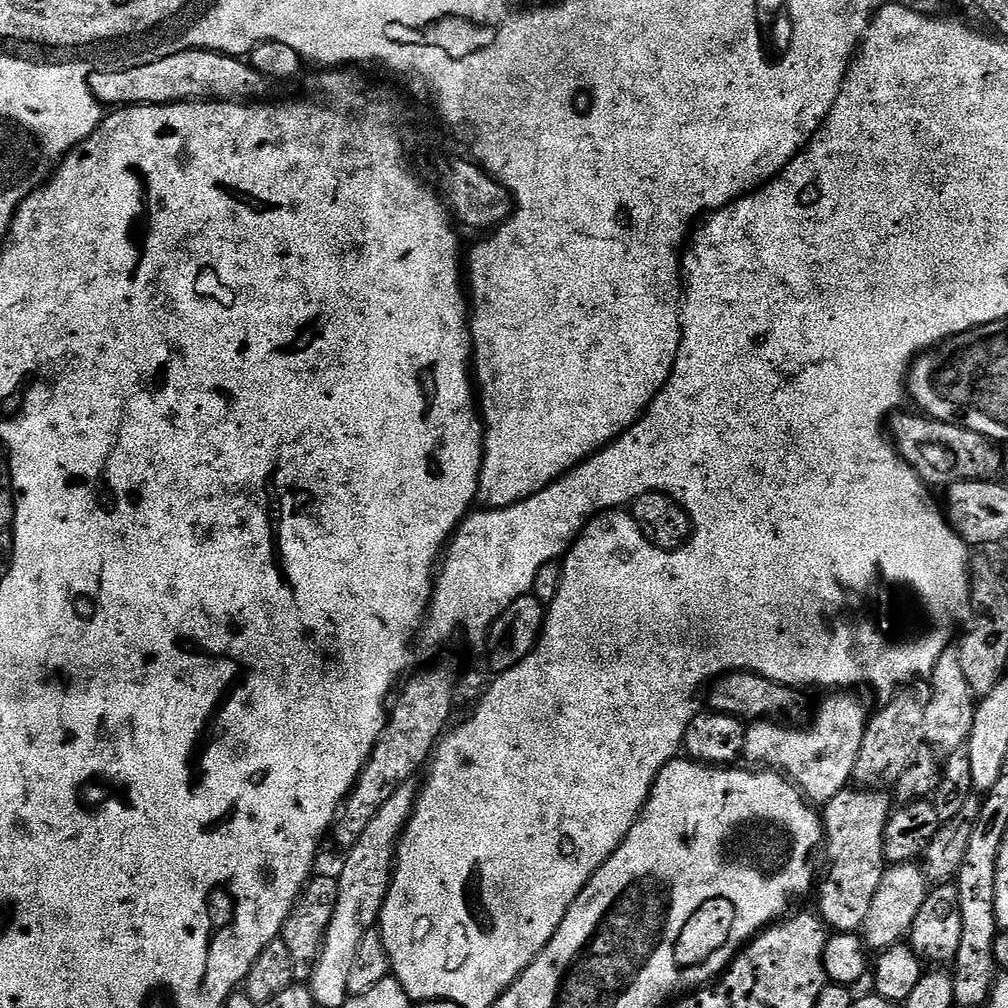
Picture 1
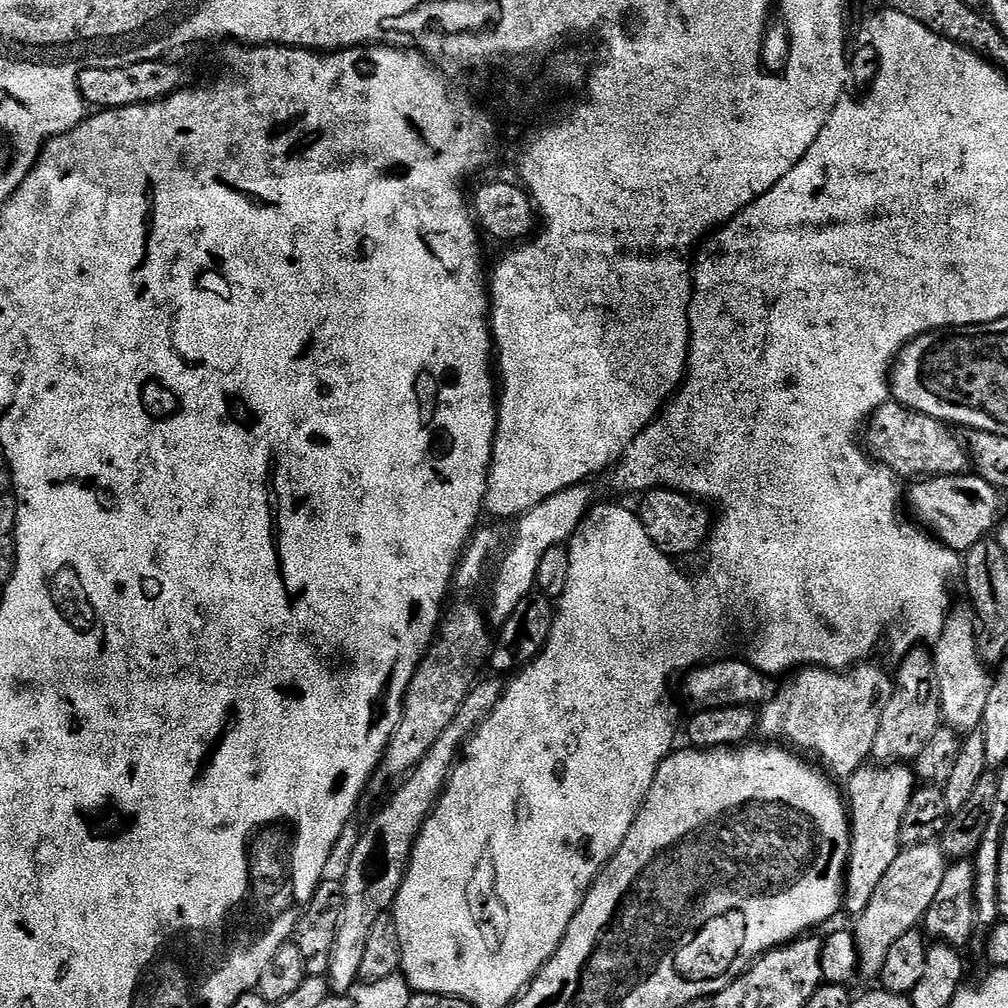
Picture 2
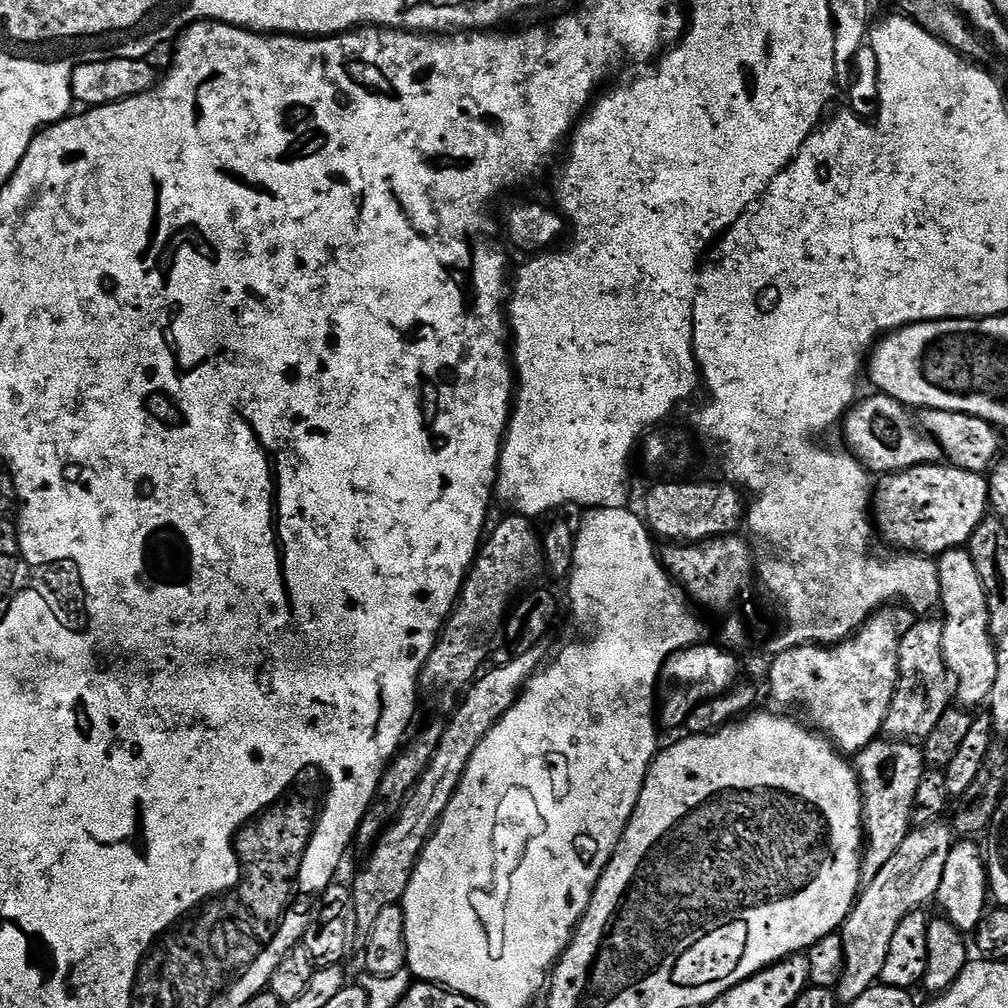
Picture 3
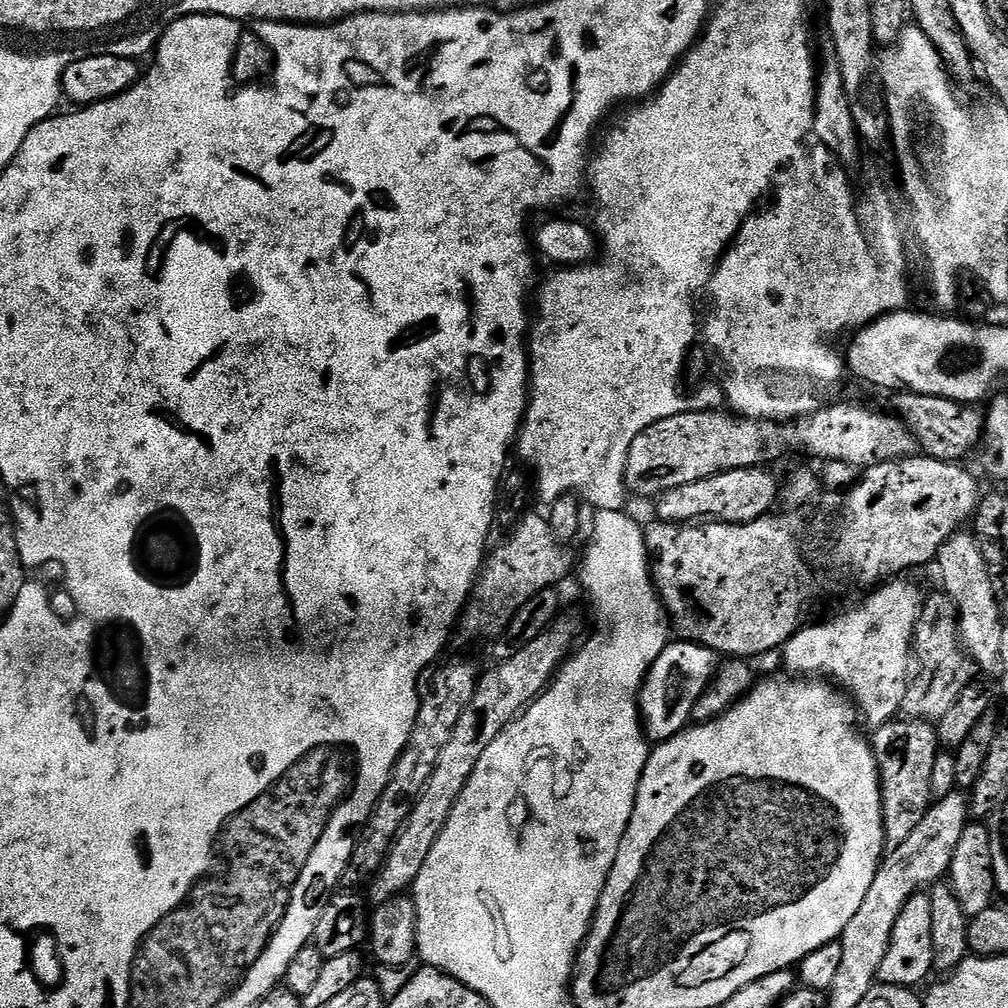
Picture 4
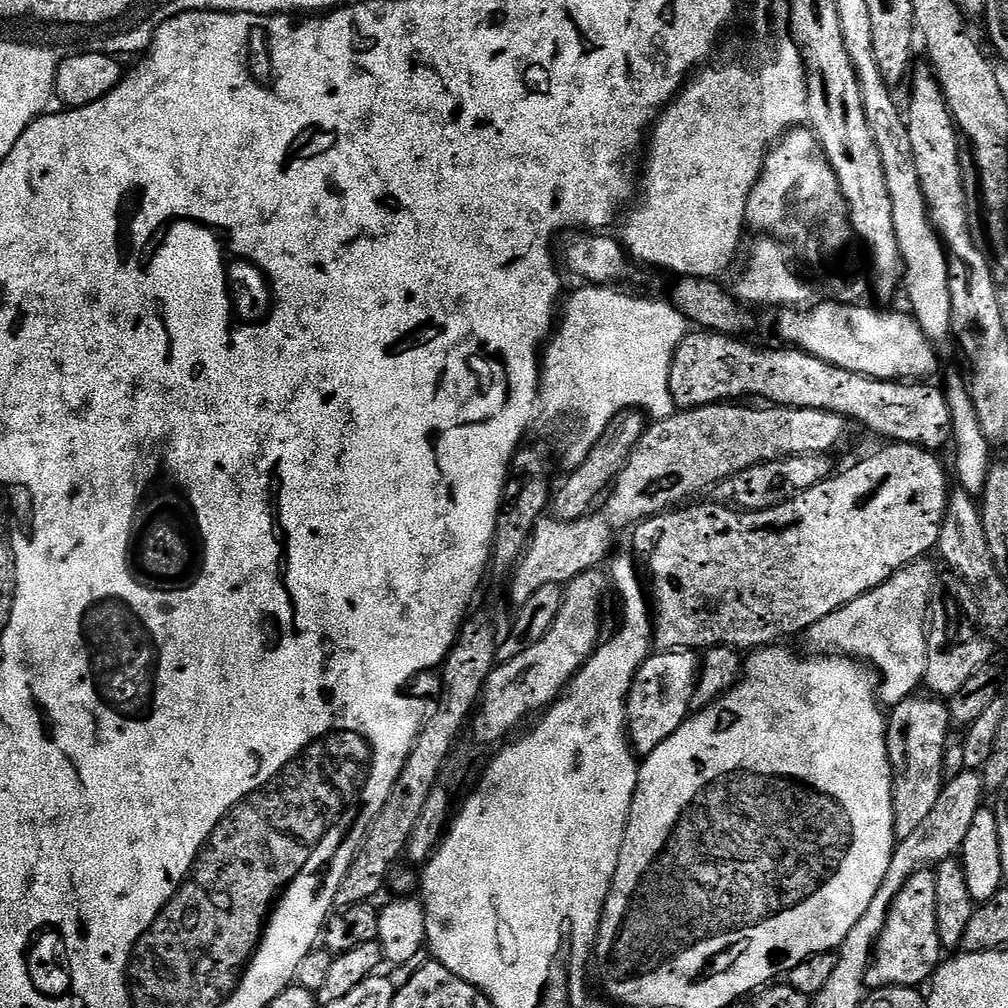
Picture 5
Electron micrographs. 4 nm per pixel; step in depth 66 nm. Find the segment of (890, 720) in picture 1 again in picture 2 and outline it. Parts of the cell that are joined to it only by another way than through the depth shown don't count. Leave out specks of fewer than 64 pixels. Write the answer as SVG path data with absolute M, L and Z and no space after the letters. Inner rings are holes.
M916 648L905 654L896 676L894 672L894 687L880 710L878 734L874 734L871 759L876 762L915 761L918 750L926 746L930 734L934 734L934 730L941 724L940 696L936 692L932 657L927 651Z

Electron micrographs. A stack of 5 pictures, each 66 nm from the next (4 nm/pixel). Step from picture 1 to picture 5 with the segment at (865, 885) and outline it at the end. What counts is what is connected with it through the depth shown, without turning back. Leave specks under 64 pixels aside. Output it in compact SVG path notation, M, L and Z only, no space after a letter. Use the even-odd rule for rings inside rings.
M920 695L907 696L902 702L891 705L886 720L886 746L892 767L892 809L897 841L908 838L930 815L930 810L934 810L934 802L938 802L940 790L946 783L943 747L950 733L948 706L931 695Z

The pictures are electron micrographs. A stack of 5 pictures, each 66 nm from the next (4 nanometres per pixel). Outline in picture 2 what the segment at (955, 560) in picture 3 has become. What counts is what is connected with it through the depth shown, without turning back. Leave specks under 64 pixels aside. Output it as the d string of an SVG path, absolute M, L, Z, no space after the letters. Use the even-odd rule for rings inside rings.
M953 607L944 619L942 634L931 649L932 669L936 672L936 692L940 696L940 714L947 727L967 734L979 729L986 712L986 698L990 698L993 677L980 658L976 646L978 621L971 607ZM988 672L989 676L988 676Z

